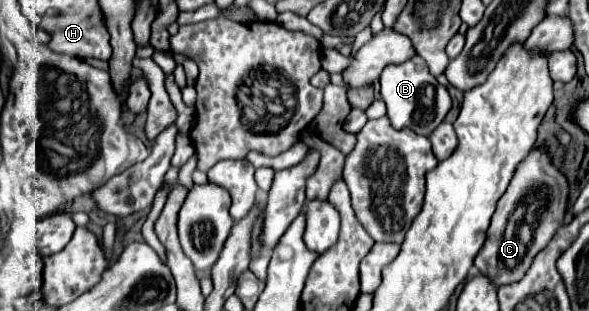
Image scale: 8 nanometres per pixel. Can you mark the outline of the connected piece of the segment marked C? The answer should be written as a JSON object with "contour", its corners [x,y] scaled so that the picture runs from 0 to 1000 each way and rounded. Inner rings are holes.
{"contour":[[[919,463],[915,476],[902,482],[902,495],[888,521],[881,521],[864,605],[847,643],[847,662],[834,701],[827,778],[806,830],[806,855],[813,862],[813,875],[834,894],[840,920],[888,894],[912,810],[919,810],[932,785],[932,772],[952,727],[963,688],[963,637],[966,585],[939,527],[929,469]]]}

